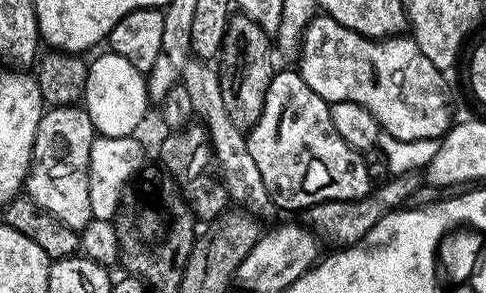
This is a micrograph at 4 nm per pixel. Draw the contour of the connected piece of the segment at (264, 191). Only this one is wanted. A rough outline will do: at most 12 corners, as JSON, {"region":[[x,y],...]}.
{"region":[[192,56],[182,83],[207,127],[228,199],[254,218],[277,214],[225,109],[218,69]]}

